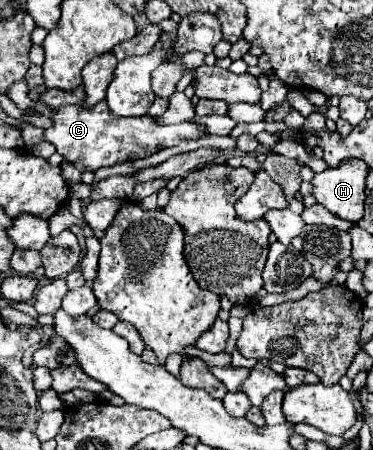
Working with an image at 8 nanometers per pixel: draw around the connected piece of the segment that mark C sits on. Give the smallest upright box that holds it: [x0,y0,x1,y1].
[43,102,205,172]

